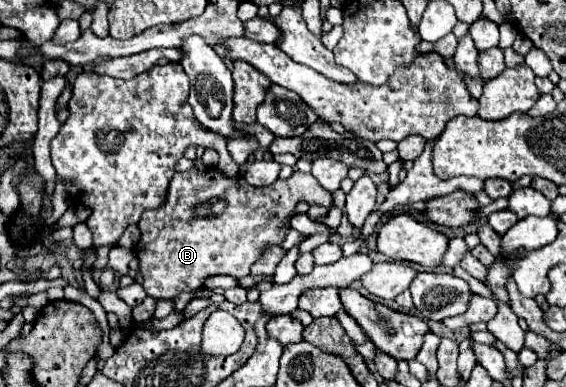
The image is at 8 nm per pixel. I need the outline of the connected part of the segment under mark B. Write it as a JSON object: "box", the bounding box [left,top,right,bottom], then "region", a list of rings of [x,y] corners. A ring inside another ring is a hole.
{"box":[135,166,333,298],"region":[[[193,166],[185,172],[175,172],[165,206],[157,210],[149,210],[141,216],[141,240],[135,246],[139,258],[139,270],[143,276],[143,288],[153,298],[175,298],[179,292],[191,292],[203,286],[207,276],[227,274],[233,278],[249,276],[251,266],[257,258],[271,246],[281,246],[285,234],[291,230],[291,218],[297,214],[295,208],[299,202],[307,202],[307,206],[333,208],[333,196],[321,188],[321,184],[313,178],[313,174],[293,172],[287,180],[275,180],[267,188],[255,188],[247,184],[247,180],[237,174],[233,178],[225,176],[219,168],[199,170]]]}

